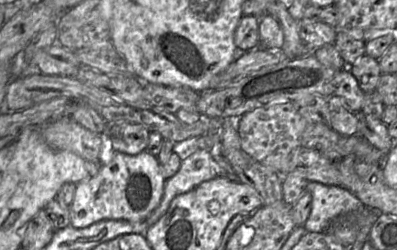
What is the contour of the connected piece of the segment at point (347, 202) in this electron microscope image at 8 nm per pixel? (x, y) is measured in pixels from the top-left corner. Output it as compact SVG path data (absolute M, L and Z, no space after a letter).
M308 181L307 191L312 196L312 207L304 224L306 232L324 232L337 217L365 208L352 192L341 186Z

